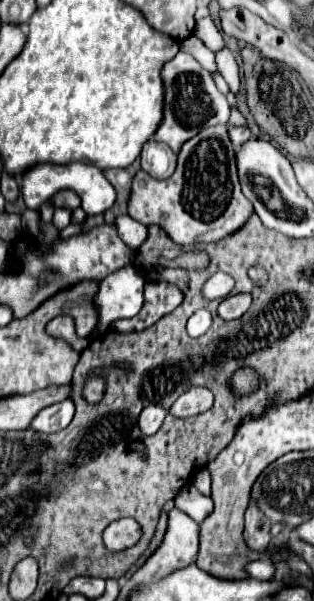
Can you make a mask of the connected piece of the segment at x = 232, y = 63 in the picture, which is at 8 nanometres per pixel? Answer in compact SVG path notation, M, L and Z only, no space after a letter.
M229 49L219 51L219 53L217 53L217 65L219 65L219 71L221 71L223 79L229 83L231 93L233 93L233 95L239 95L241 79L239 79L239 65L237 65L233 53L231 53Z

